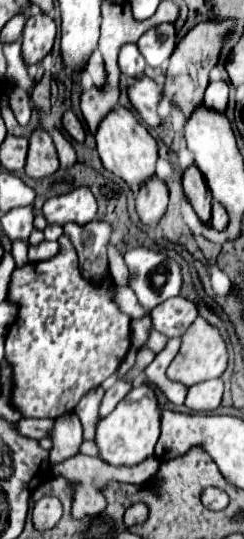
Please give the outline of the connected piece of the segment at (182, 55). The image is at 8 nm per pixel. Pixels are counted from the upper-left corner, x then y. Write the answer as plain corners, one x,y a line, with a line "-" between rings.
213,21
199,23
177,43
173,55
169,57
169,63
165,69
163,95
169,97
171,103
183,111
185,117
191,117
191,113
201,105
201,97
207,87
207,75
217,65
217,59
219,59
223,31
225,27
221,23
213,23

